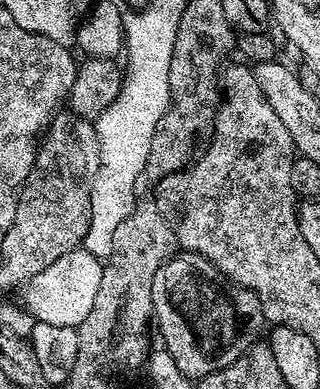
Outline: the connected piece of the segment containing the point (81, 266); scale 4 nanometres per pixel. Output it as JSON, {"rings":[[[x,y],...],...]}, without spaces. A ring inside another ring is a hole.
{"rings":[[[76,248],[67,251],[67,255],[59,255],[55,263],[41,267],[33,278],[23,285],[25,302],[23,308],[34,322],[51,323],[55,327],[71,327],[83,323],[95,307],[95,297],[100,289],[103,261],[97,258],[88,248]]]}

